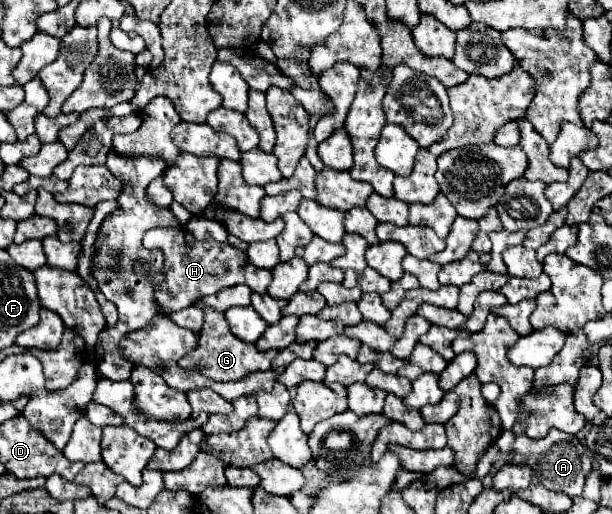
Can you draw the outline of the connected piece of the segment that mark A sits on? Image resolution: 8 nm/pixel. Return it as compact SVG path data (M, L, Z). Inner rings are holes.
M550 431L550 435L546 435L546 439L530 439L526 435L518 435L512 447L512 455L510 461L514 465L526 465L536 473L536 479L550 491L560 491L566 493L570 497L576 497L582 493L584 481L590 475L590 471L594 469L594 461L592 457L586 455L584 445L574 437L574 435L566 435L562 431Z

